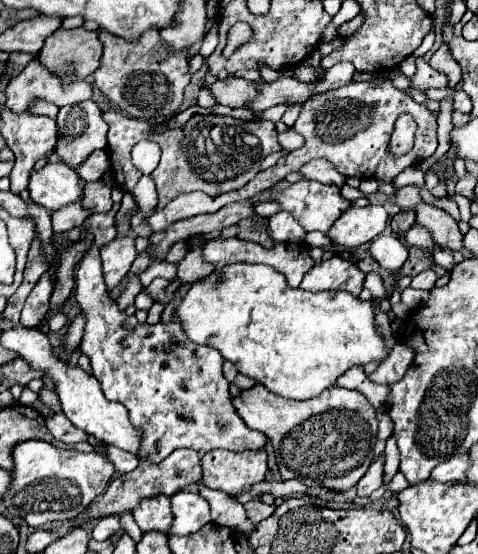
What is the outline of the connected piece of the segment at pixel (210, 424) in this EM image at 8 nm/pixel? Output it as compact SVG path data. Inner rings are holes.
M95 243L89 245L89 249L83 253L79 261L75 285L75 299L87 315L81 351L91 359L93 375L101 383L103 395L111 401L123 403L129 411L131 423L143 431L143 443L137 455L139 459L159 463L173 449L179 447L195 449L203 455L211 449L227 449L239 453L245 449L261 449L265 445L265 435L249 429L237 415L231 403L229 381L223 377L223 357L217 349L213 349L211 345L197 345L189 341L179 321L141 325L135 317L127 317L123 311L119 311L117 305L113 305L113 301L109 301L107 287L101 275L99 247Z

